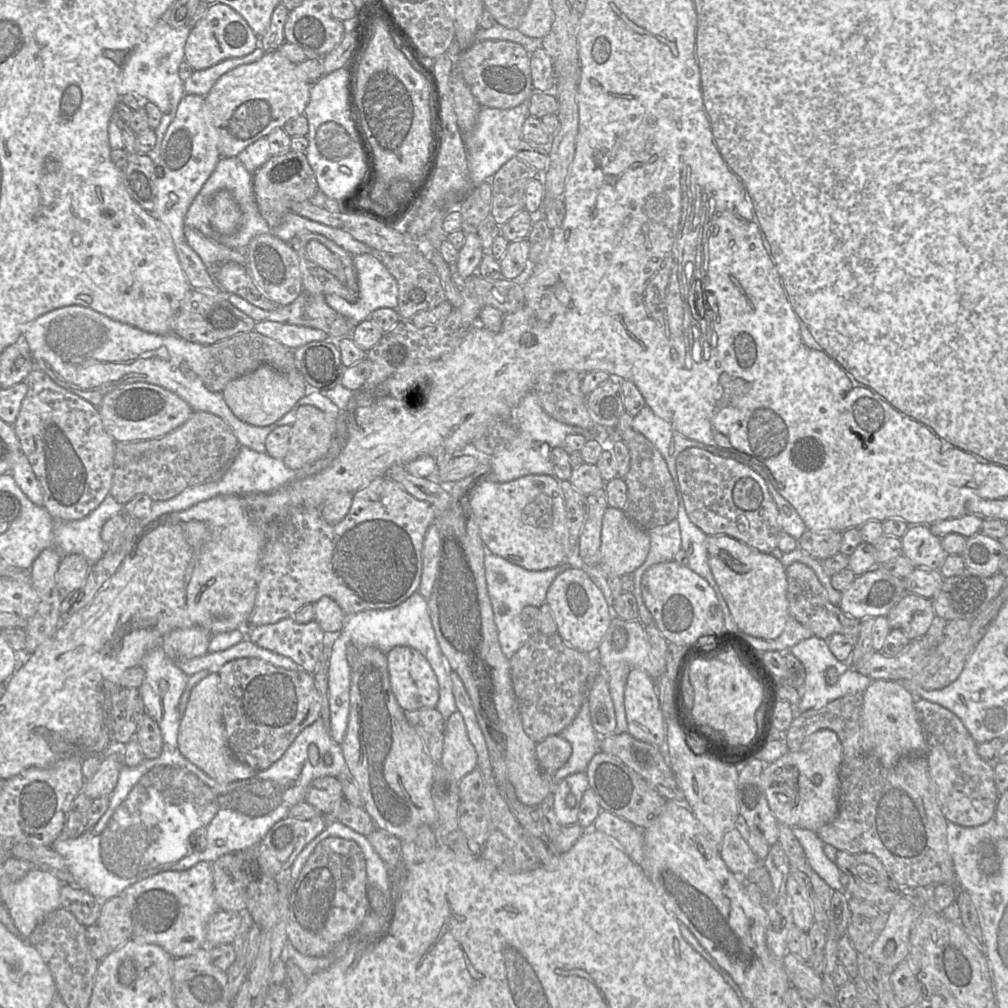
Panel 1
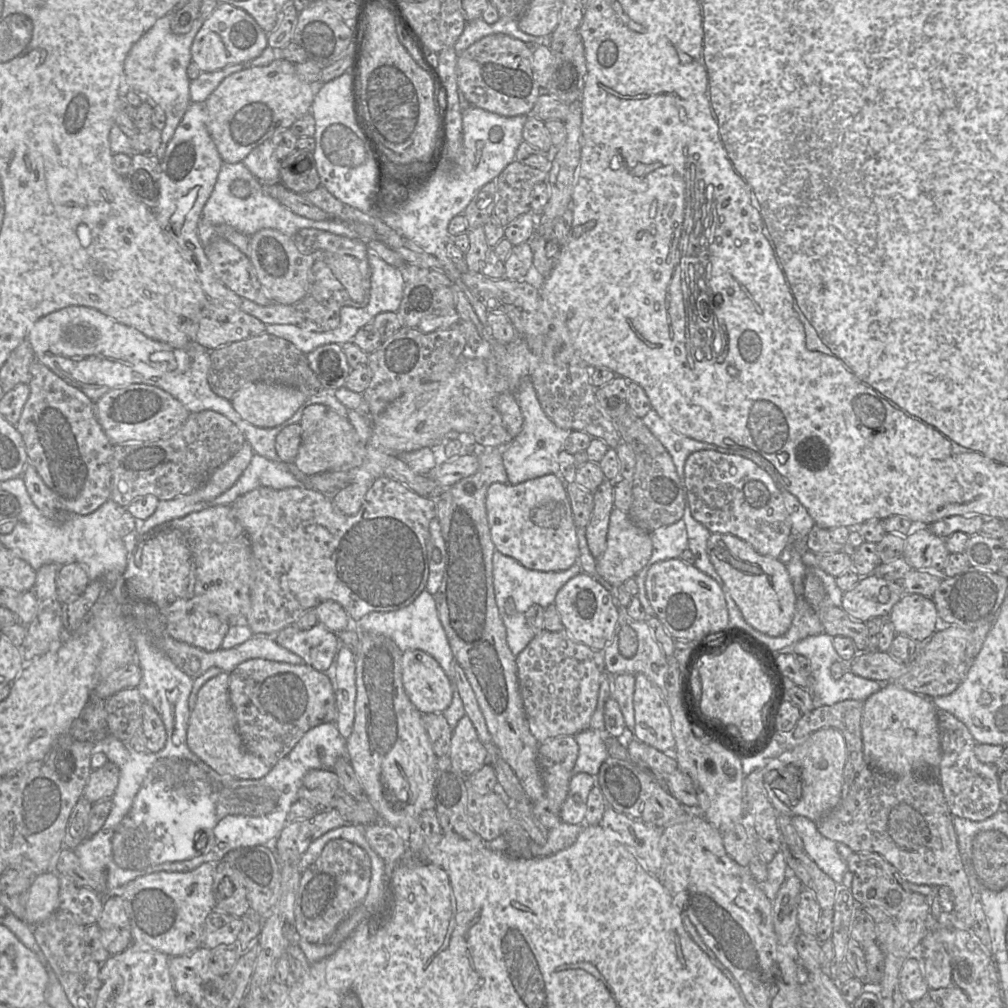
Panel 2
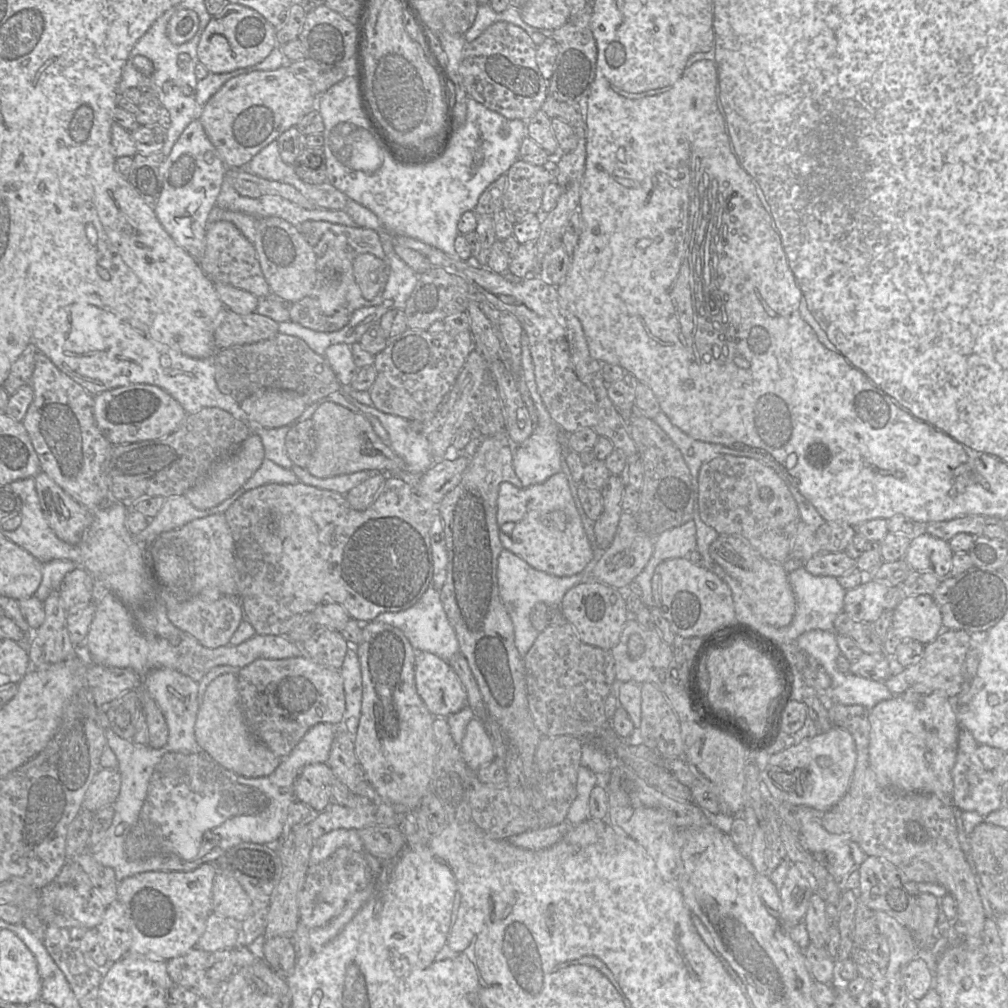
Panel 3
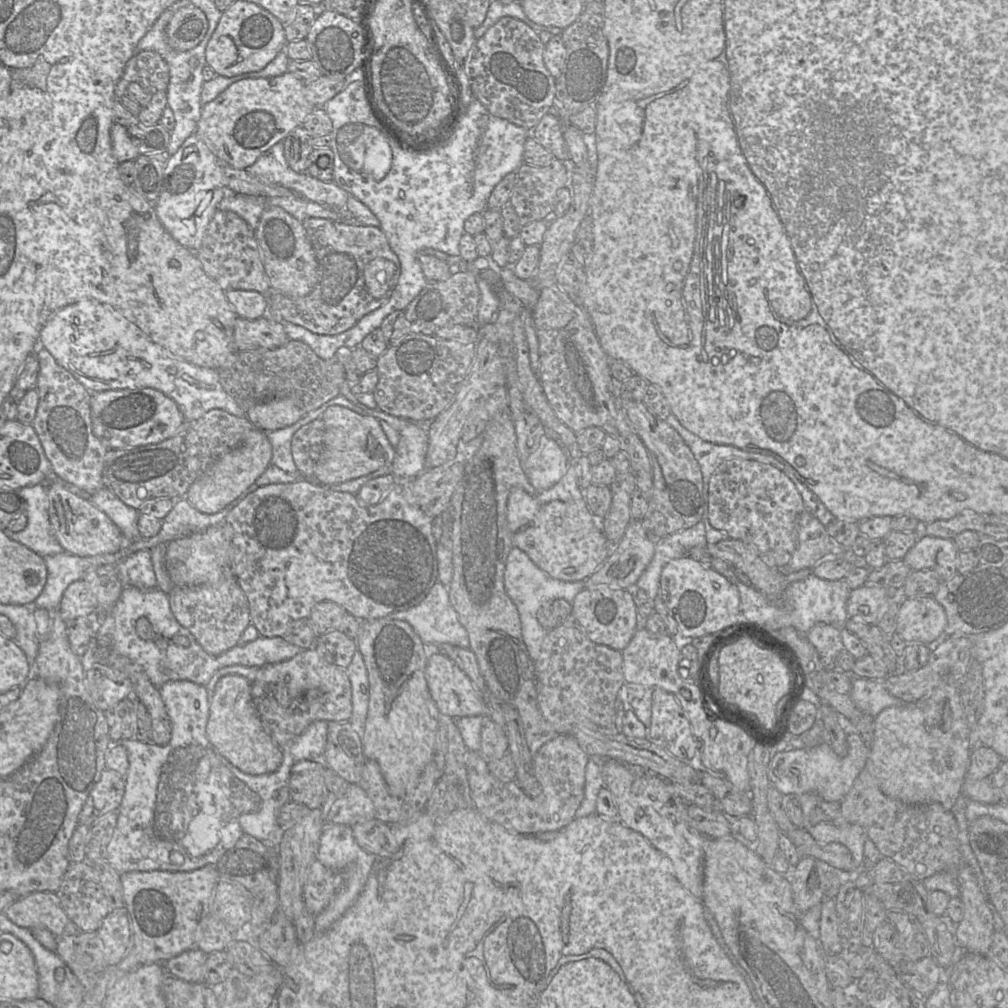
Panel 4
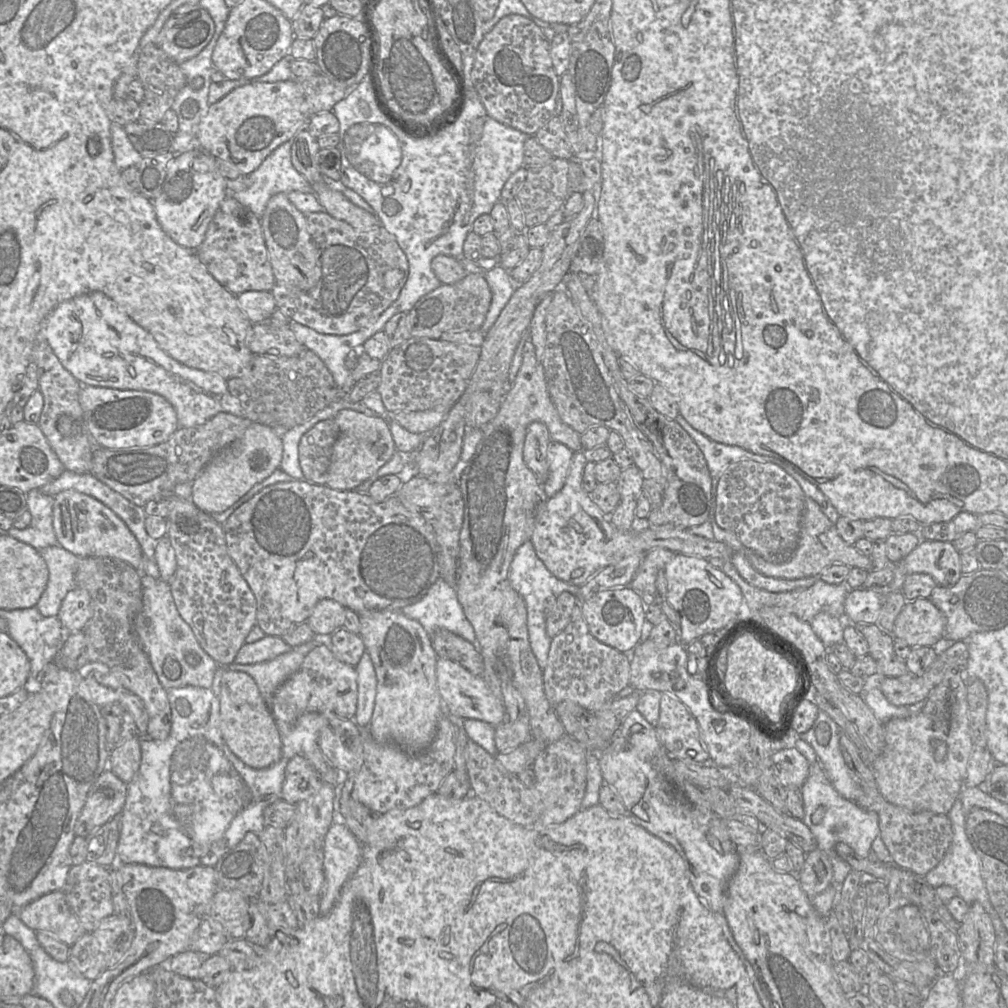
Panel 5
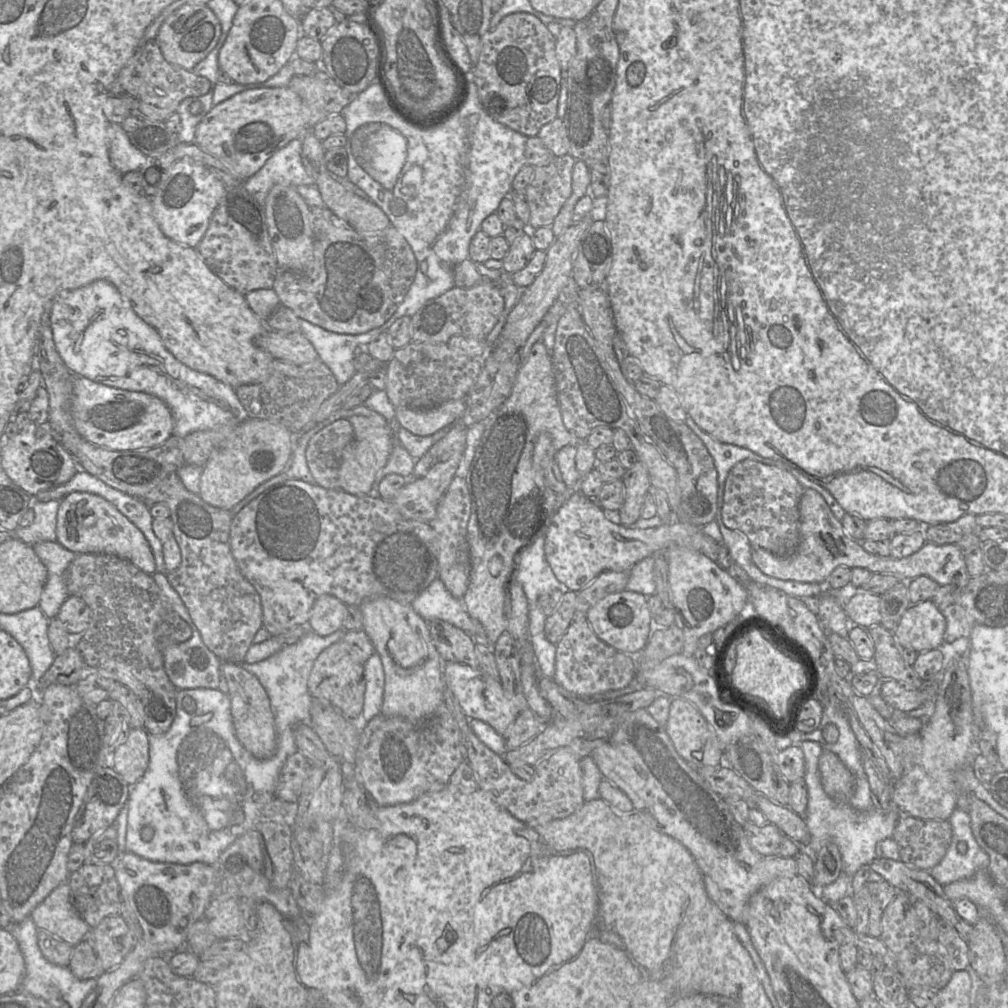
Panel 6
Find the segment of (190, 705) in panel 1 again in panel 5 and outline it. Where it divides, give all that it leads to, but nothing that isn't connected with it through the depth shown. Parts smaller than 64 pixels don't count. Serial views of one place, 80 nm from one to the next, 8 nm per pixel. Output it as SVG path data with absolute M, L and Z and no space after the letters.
M226 670L218 698L221 734L232 753L256 770L269 768L279 762L282 757L280 732L254 679L241 671Z

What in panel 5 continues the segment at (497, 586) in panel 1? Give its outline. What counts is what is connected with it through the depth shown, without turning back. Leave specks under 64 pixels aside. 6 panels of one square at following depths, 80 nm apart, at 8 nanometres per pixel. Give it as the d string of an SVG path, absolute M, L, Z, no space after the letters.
M530 541L517 549L510 565L509 581L512 588L525 601L529 644L539 667L544 670L547 665L551 644L551 638L548 637L546 632L547 618L543 614L545 600L550 596L558 597L563 592L569 592L576 596L580 587L567 584L552 575L544 563L537 557L533 544Z

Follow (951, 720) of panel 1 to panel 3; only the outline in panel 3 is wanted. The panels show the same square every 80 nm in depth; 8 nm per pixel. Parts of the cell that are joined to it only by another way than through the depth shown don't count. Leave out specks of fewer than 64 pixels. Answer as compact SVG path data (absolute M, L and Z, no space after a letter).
M960 728L957 757L952 769L952 806L959 808L963 812L971 811L986 816L1003 805L1003 792L1002 786L996 782L993 772L985 769L978 759L976 755L978 744L968 729Z

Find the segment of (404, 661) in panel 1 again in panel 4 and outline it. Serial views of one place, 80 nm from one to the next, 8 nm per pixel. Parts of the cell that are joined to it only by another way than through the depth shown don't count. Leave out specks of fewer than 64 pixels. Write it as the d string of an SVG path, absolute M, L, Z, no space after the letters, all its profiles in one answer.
M437 650L430 651L425 678L429 692L442 715L442 720L465 716L489 716L489 709L481 693L475 688L469 677L445 654Z

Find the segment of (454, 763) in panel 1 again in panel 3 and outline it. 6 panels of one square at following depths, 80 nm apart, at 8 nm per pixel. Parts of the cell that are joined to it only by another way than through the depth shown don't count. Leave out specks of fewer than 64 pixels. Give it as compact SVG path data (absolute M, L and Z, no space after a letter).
M473 718L468 723L465 736L459 746L462 757L471 771L476 772L495 759L492 740L484 724L478 719Z

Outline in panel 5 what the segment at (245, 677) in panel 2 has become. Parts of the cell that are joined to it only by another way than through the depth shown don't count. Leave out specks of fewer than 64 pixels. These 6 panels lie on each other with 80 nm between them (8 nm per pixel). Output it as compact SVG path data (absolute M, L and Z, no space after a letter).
M328 644L315 647L305 657L300 669L277 688L269 704L280 735L288 734L297 719L309 712L333 713L344 719L354 719L358 702L356 667L338 660Z

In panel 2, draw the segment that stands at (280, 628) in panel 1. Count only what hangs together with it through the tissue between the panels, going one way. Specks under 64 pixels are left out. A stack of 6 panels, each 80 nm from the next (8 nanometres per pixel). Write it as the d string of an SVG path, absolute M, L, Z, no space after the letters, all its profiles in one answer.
M316 624L307 631L300 631L291 625L273 638L280 646L301 657L303 663L320 672L329 669L341 646L339 635L322 624Z

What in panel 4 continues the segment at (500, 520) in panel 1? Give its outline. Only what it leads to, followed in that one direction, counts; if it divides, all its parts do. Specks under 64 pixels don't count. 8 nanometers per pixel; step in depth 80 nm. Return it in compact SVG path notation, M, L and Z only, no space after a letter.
M575 463L553 487L532 496L513 487L507 501L507 523L515 548L525 552L533 563L554 579L565 582L585 581L610 555L613 544L606 539L593 520L578 486Z

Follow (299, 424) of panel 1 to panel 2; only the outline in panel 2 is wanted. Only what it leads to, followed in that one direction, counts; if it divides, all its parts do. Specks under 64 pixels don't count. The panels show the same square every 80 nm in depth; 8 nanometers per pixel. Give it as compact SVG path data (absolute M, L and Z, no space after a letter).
M313 404L305 408L299 422L302 428L301 443L294 464L308 476L330 471L349 471L362 466L368 443L360 441L350 421L328 406Z

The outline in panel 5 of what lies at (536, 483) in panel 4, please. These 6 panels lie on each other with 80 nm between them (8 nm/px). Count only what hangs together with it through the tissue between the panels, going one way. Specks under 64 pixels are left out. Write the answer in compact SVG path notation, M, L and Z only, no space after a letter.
M551 441L547 449L549 476L542 485L548 498L556 495L564 486L574 452L563 444Z

